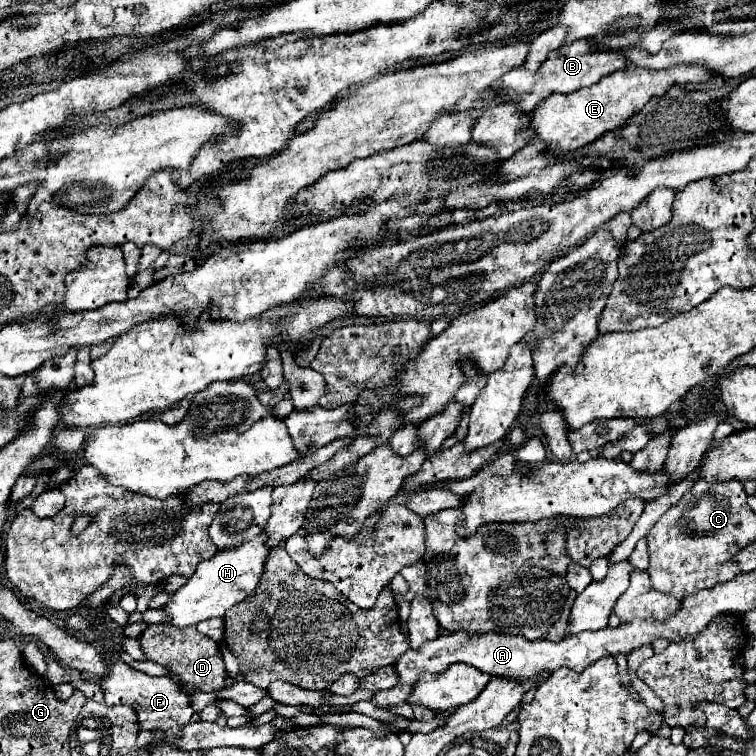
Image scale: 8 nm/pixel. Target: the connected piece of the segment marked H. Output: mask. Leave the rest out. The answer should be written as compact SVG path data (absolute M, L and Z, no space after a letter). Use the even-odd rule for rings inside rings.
M265 534L255 536L249 542L243 542L243 546L235 550L221 550L217 552L211 560L205 560L197 566L195 574L187 580L185 586L181 586L175 594L171 594L169 602L161 606L161 610L167 614L167 620L163 624L173 626L173 628L187 628L187 626L197 626L199 622L205 622L213 616L223 618L223 614L247 598L251 590L255 590L261 572L263 572L263 562L267 558L267 548L265 548Z

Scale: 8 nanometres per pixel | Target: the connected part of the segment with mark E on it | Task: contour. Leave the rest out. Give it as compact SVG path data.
M627 66L625 70L619 70L615 74L605 76L597 84L589 88L575 90L571 94L551 94L549 98L541 100L539 106L531 114L529 128L537 134L539 140L547 144L547 154L563 156L567 152L573 152L593 140L597 140L601 134L615 130L627 122L627 118L641 110L649 98L663 96L669 86L673 84L701 84L711 78L709 70L693 68L693 66L669 66L667 70L647 70L637 66Z

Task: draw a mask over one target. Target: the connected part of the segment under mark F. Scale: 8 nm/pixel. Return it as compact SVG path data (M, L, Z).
M121 660L111 662L111 674L107 674L107 678L101 678L99 684L105 692L107 706L127 704L137 710L141 730L159 730L159 728L167 730L167 728L177 728L187 722L201 720L201 716L189 704L189 694L185 694L177 682L173 682L171 678L155 678L155 676L143 674L143 672L127 666Z

